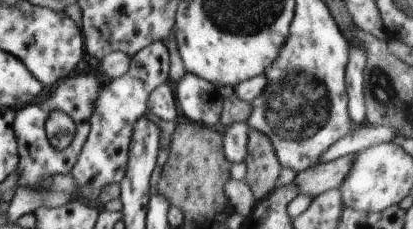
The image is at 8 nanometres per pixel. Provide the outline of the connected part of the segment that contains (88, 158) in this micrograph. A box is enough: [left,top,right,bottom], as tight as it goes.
[70,41,174,195]

